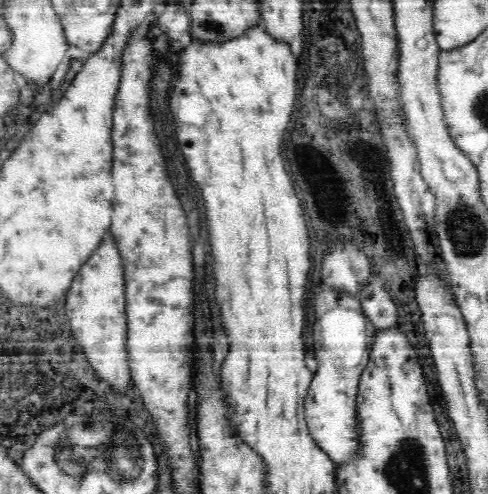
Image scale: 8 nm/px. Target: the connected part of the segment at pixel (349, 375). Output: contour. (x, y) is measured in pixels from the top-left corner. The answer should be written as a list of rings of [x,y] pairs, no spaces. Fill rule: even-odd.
[[[321,283],[314,298],[312,334],[318,368],[305,398],[305,419],[316,446],[340,468],[354,460],[359,451],[356,393],[360,377],[370,362],[375,326],[363,313],[356,295],[338,292]]]

